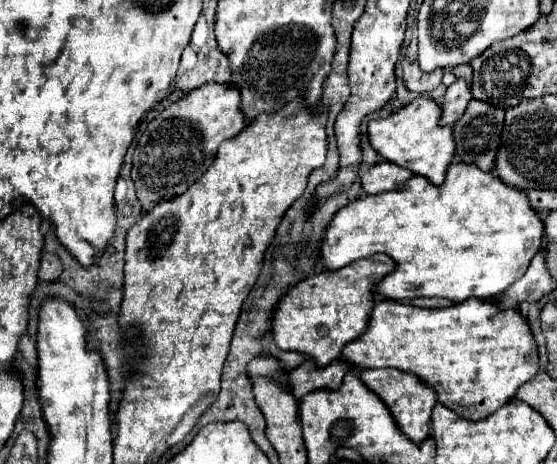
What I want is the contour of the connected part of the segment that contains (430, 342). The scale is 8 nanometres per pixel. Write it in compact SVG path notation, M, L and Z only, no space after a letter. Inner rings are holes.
M468 299L446 309L420 309L398 301L380 301L372 309L372 321L368 331L344 347L342 357L362 369L396 367L418 375L432 385L438 393L438 401L460 417L478 421L492 415L498 407L506 405L522 383L532 379L540 369L538 343L532 335L528 319L518 309L502 309L496 299Z

